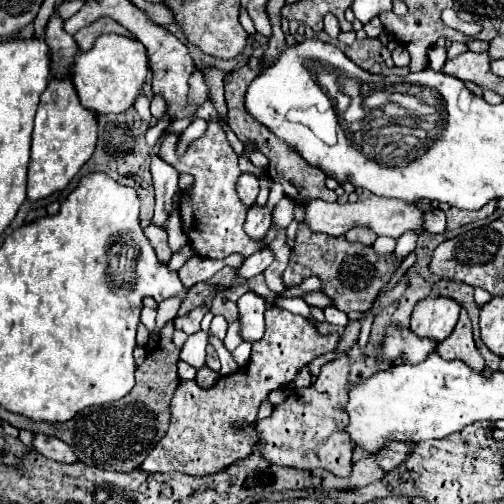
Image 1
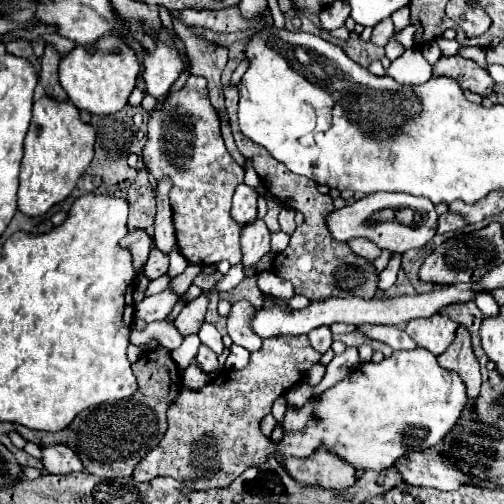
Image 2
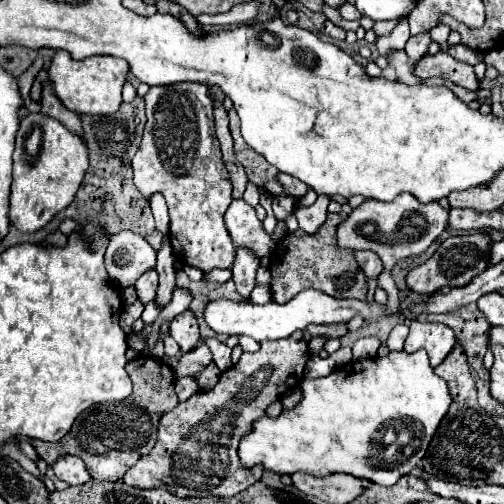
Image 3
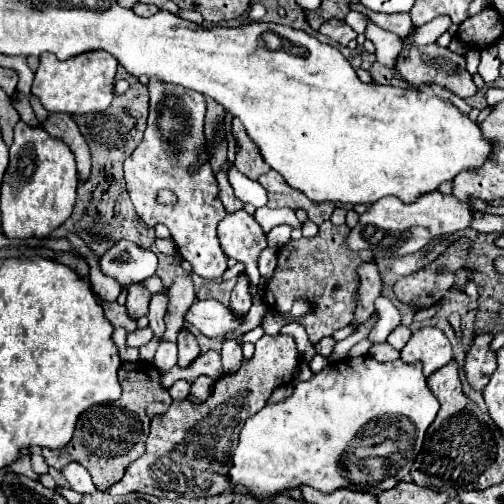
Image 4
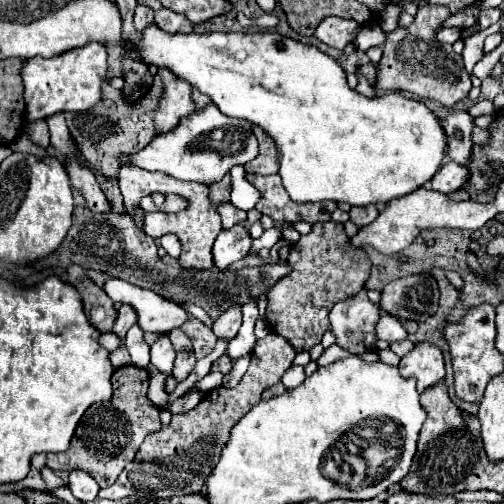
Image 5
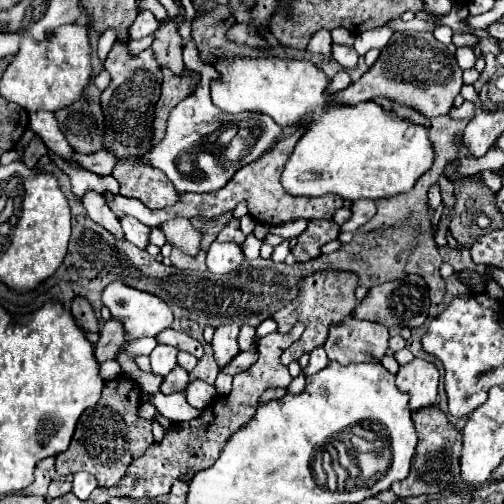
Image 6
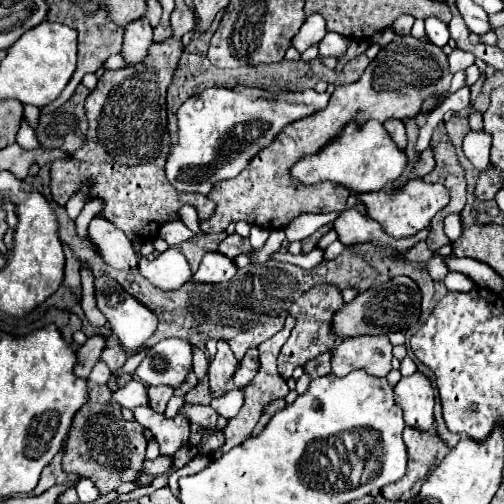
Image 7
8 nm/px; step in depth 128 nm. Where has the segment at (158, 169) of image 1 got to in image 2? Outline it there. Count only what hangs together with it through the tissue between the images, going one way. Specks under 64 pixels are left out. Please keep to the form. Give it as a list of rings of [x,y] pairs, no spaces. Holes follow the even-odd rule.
[[[162,180],[158,182],[156,188],[156,200],[158,200],[158,214],[156,214],[156,222],[154,222],[154,242],[156,248],[160,248],[160,252],[168,254],[174,244],[176,244],[176,236],[174,236],[174,224],[172,224],[172,210],[170,210],[170,202],[168,202],[168,192],[170,192],[170,182]]]

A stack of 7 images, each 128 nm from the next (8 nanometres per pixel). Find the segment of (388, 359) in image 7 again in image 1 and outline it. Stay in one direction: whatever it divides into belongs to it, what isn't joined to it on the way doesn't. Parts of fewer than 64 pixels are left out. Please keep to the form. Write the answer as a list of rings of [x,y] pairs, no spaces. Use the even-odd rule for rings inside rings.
[[[352,228],[352,230],[346,234],[346,238],[348,238],[350,242],[360,242],[360,244],[372,246],[374,240],[376,240],[376,234],[374,234],[370,228]]]

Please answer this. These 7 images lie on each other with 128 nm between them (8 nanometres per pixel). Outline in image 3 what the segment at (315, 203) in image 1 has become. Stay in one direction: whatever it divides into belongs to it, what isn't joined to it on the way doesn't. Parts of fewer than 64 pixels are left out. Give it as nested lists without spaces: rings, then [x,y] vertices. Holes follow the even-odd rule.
[[[400,194],[392,202],[366,200],[338,226],[338,244],[348,250],[372,250],[380,256],[384,264],[384,274],[378,278],[378,288],[386,290],[388,300],[385,305],[386,313],[396,314],[399,310],[400,299],[398,288],[390,276],[392,266],[408,256],[422,254],[444,230],[448,228],[448,208],[442,208],[438,202],[420,204],[410,194]]]

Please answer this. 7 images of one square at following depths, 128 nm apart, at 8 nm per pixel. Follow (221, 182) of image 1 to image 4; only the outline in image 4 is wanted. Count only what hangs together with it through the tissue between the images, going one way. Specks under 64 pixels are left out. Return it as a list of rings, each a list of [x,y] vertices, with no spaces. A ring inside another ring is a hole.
[[[152,78],[148,82],[148,90],[150,90],[150,116],[148,116],[148,128],[144,132],[144,140],[142,144],[132,152],[132,156],[124,162],[124,180],[126,180],[126,188],[130,194],[130,200],[136,208],[136,214],[140,216],[140,220],[154,228],[156,224],[164,224],[178,248],[178,254],[182,254],[182,258],[186,262],[190,262],[194,274],[208,280],[220,276],[228,266],[228,258],[222,252],[222,246],[218,242],[216,236],[216,226],[218,222],[226,216],[222,202],[218,200],[218,182],[214,178],[214,172],[210,168],[210,164],[204,164],[202,168],[198,168],[198,172],[190,174],[188,166],[196,162],[196,148],[204,144],[204,114],[206,114],[206,102],[204,96],[200,92],[188,90],[188,88],[180,88],[174,84],[164,84],[164,80],[156,80]],[[168,188],[178,196],[178,202],[174,206],[160,206],[154,196],[158,194],[158,190]]]

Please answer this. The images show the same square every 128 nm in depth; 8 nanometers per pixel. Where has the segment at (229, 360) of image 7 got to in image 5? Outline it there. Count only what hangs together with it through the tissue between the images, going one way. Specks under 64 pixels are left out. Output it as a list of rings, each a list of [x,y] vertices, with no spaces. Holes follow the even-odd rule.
[[[234,306],[234,308],[226,310],[220,318],[214,320],[212,332],[216,334],[216,338],[230,342],[238,334],[240,324],[242,324],[242,310],[238,306]]]

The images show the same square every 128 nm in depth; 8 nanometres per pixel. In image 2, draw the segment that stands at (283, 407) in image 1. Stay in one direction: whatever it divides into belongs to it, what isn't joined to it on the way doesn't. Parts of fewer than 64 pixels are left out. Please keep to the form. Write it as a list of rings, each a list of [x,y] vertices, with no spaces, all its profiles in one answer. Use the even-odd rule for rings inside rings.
[[[316,398],[308,400],[306,406],[304,406],[304,408],[298,408],[298,410],[296,410],[296,408],[288,408],[286,418],[284,418],[284,422],[282,422],[286,432],[290,432],[290,430],[302,430],[302,428],[308,424],[308,420],[312,420],[314,400],[316,400]],[[324,450],[304,460],[284,458],[284,464],[288,474],[304,486],[344,490],[356,482],[356,470],[344,460],[340,460],[338,456],[332,456],[330,452],[324,452]]]

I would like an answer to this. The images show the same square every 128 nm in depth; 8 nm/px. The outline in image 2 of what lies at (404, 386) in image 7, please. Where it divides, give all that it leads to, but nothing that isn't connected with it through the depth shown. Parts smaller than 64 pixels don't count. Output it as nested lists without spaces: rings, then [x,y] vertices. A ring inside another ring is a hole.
[[[436,314],[430,318],[416,318],[406,324],[406,334],[416,342],[416,346],[430,350],[440,356],[454,340],[458,324],[448,316]]]

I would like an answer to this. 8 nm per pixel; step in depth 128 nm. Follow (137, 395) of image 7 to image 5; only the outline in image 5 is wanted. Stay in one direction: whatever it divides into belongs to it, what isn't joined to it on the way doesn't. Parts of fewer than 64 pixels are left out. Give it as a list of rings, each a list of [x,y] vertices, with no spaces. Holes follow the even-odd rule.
[[[208,372],[202,380],[198,380],[194,384],[196,390],[202,390],[202,392],[210,392],[212,388],[218,388],[222,384],[222,374],[220,372]]]

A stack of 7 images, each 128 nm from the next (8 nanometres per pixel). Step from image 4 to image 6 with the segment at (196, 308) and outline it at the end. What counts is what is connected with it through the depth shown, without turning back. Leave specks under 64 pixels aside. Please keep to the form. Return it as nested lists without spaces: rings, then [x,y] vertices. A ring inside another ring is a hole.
[[[118,280],[104,288],[102,302],[110,310],[112,318],[122,322],[124,332],[126,332],[126,342],[134,342],[144,336],[158,336],[162,330],[166,330],[172,324],[172,310],[166,306],[164,300],[160,300],[158,296],[152,296],[148,292],[128,288],[126,284],[120,284]]]

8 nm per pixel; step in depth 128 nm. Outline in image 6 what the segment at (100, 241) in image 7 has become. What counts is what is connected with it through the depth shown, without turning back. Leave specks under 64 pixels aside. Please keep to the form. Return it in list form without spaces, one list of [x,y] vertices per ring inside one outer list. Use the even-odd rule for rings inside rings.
[[[88,192],[88,194],[84,196],[82,204],[84,204],[88,216],[90,216],[96,224],[100,224],[100,226],[104,226],[108,232],[112,232],[112,234],[116,236],[116,240],[122,240],[122,238],[124,238],[124,232],[122,232],[122,228],[120,228],[120,222],[118,222],[118,218],[116,218],[116,214],[106,206],[102,194]]]

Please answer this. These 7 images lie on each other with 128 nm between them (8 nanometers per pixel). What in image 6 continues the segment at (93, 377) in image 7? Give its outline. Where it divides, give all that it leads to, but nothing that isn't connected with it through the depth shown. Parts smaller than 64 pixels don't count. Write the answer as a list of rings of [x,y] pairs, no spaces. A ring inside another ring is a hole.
[[[108,360],[100,365],[100,376],[105,382],[113,380],[121,374],[122,369],[116,360]]]

